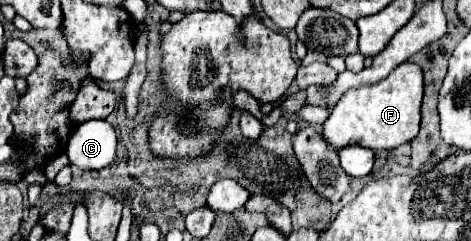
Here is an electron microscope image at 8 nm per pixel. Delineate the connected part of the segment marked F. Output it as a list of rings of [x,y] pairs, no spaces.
[[[401,63],[385,81],[377,85],[365,85],[365,89],[355,89],[341,99],[331,115],[325,121],[323,139],[335,147],[343,149],[347,145],[359,145],[371,151],[397,149],[403,143],[409,143],[419,133],[419,107],[423,97],[423,73],[415,63]]]

